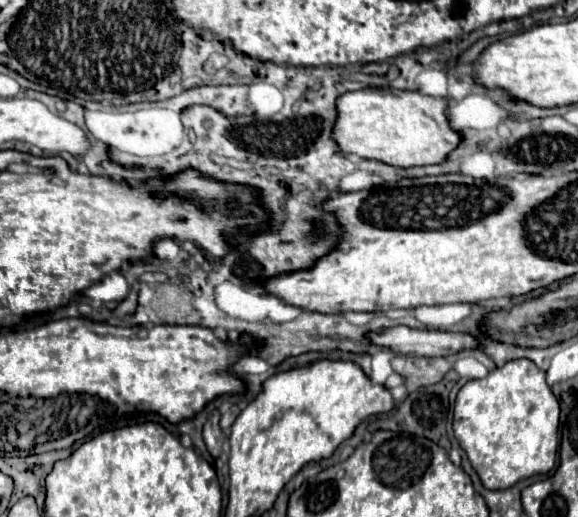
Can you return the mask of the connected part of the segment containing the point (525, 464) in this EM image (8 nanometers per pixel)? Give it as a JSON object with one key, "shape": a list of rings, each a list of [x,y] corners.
{"shape":[[[510,360],[486,378],[466,382],[454,404],[454,436],[482,484],[504,490],[534,474],[548,474],[558,452],[560,404],[532,360]]]}

